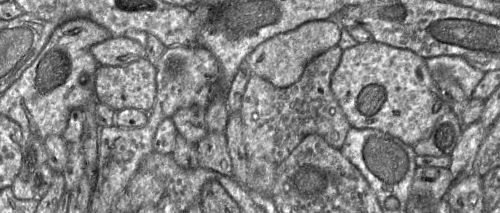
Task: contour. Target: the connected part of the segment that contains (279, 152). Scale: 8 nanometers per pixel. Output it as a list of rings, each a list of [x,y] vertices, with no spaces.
[[[334,46],[316,56],[307,64],[300,79],[288,87],[276,87],[257,75],[250,77],[239,111],[242,119],[242,136],[249,163],[250,158],[265,158],[280,165],[306,136],[312,134],[321,136],[334,148],[342,148],[347,133],[352,127],[332,92],[331,78],[341,61],[343,51],[339,46]]]

